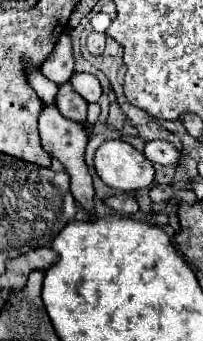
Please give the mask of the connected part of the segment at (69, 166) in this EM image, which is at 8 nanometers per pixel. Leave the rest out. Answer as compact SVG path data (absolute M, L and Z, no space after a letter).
M44 107L44 111L40 113L40 119L38 119L38 131L40 131L40 139L42 139L42 147L54 157L58 159L70 179L72 179L72 195L74 199L86 207L90 211L90 215L94 215L94 207L92 207L92 197L94 197L94 187L92 187L92 177L88 173L88 167L84 163L84 153L86 153L86 145L88 145L88 133L84 129L84 125L80 123L74 123L74 121L68 121L64 119L64 115L56 109L56 107Z

